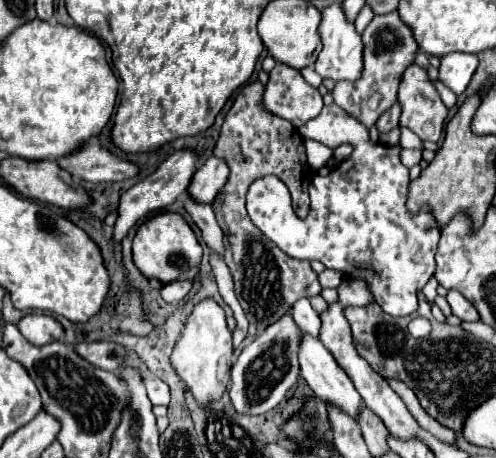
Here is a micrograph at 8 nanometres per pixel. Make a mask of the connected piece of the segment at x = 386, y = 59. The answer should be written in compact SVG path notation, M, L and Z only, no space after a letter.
M398 11L376 15L362 31L362 43L364 43L362 77L358 81L338 81L334 85L332 97L340 107L344 107L344 111L356 115L356 119L362 119L366 127L372 127L376 119L396 101L402 73L414 63L418 43L414 39L412 29L406 23L402 23Z

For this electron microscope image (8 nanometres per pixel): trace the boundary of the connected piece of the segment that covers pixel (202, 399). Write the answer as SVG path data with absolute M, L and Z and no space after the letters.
M214 299L200 301L172 349L170 363L176 375L186 383L188 391L194 395L200 407L208 407L218 401L230 383L230 357L232 357L232 333L226 327L226 315Z

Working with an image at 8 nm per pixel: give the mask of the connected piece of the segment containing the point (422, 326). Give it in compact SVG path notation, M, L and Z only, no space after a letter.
M417 317L408 325L408 333L416 339L426 339L431 331L430 322L423 318Z

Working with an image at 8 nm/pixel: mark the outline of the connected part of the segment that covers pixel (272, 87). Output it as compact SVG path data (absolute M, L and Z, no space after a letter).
M276 63L264 85L262 107L272 115L290 121L294 127L302 127L322 111L322 95L304 81L298 69Z

